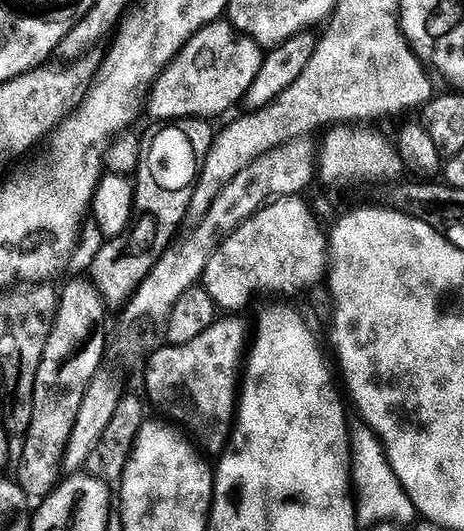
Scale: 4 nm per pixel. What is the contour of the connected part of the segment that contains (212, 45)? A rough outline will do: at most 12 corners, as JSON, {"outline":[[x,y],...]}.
{"outline":[[205,26],[153,82],[157,123],[240,106],[254,42]]}

